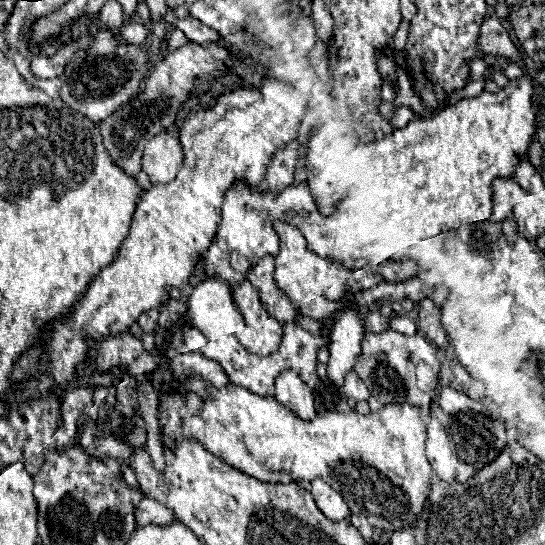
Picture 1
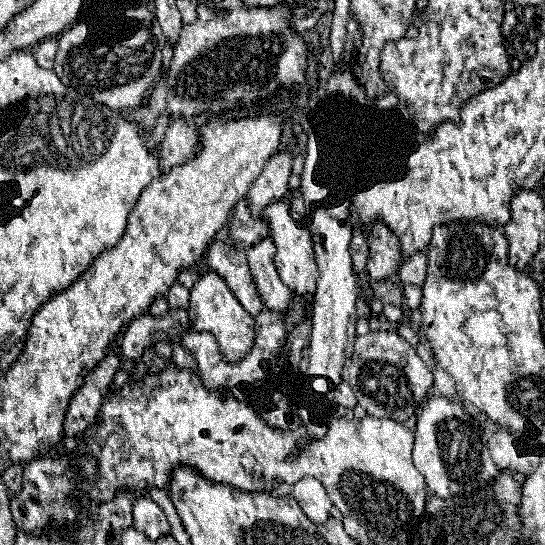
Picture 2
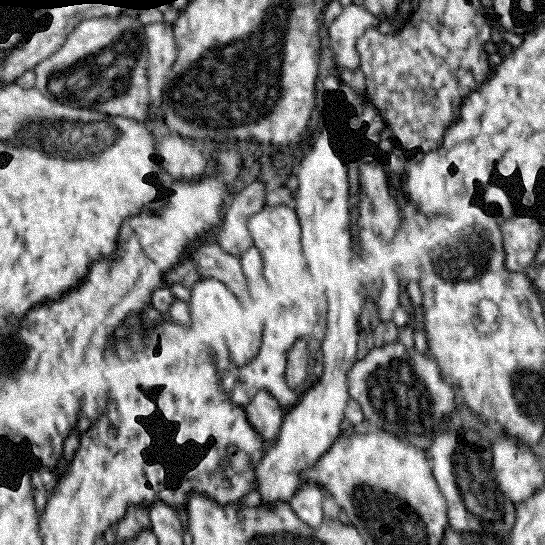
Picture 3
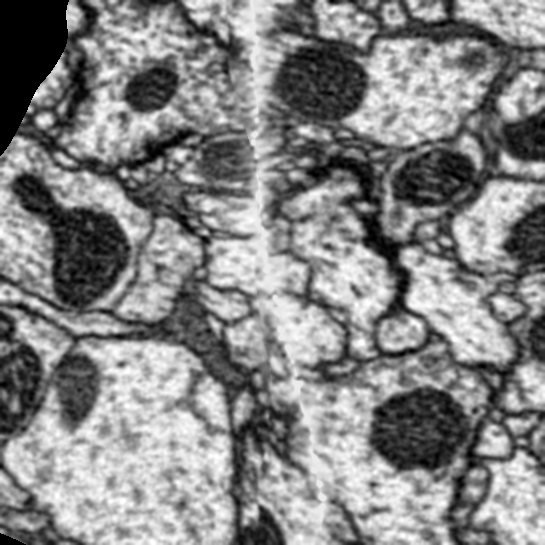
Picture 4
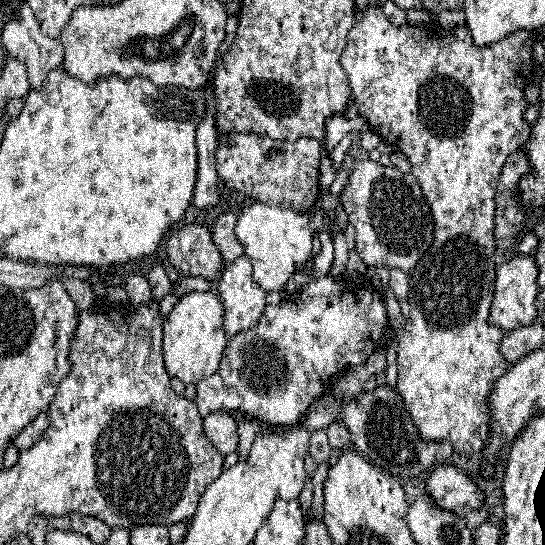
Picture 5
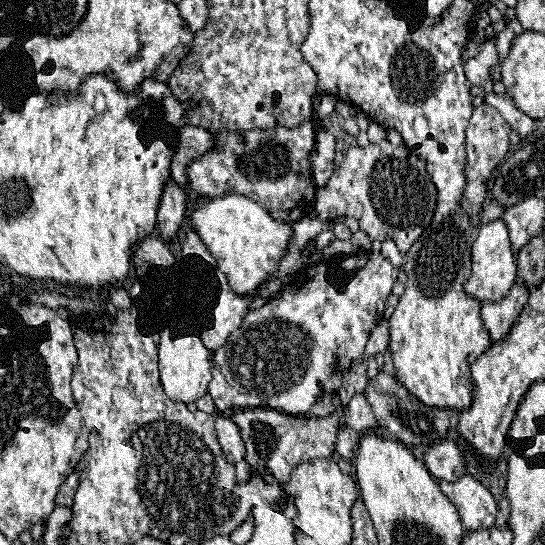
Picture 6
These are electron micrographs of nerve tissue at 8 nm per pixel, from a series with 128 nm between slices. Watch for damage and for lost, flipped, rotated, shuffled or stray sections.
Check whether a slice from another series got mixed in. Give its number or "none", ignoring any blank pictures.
none

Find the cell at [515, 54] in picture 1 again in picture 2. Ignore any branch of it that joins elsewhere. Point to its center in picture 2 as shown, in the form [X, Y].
[510, 22]

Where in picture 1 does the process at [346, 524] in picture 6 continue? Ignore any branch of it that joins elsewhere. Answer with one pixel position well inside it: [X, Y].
[331, 503]

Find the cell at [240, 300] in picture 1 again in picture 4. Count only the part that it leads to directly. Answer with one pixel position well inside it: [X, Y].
[247, 343]

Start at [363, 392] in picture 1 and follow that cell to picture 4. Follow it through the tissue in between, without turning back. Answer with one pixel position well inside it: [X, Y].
[430, 229]

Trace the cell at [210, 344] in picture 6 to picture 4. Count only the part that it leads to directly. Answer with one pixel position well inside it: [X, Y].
[283, 269]

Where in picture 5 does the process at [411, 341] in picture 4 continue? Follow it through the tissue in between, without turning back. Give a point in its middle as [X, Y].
[219, 428]

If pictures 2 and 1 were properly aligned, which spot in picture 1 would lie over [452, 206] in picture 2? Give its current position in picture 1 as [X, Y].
[436, 205]

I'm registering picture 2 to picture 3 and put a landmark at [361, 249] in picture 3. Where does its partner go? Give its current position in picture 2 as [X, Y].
[366, 243]

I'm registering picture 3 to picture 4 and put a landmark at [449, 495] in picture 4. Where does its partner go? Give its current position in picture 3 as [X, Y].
[126, 518]

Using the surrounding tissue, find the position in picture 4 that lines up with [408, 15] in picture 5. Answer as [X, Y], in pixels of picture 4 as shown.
[59, 108]

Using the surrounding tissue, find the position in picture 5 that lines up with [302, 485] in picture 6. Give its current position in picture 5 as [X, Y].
[271, 498]

